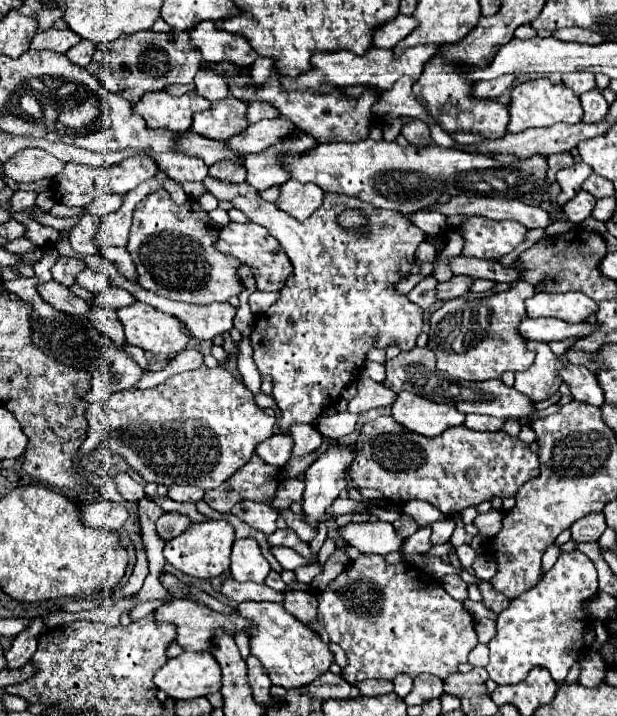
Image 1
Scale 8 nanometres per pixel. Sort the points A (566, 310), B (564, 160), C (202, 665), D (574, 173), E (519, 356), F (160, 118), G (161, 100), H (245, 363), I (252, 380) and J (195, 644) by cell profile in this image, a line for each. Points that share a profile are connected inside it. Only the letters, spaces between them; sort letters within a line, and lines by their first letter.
A
B
C
D
E
F G
H I
J

